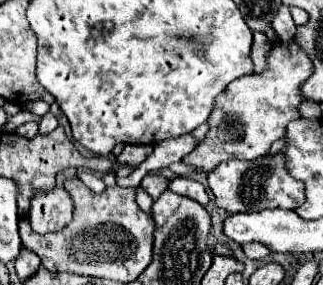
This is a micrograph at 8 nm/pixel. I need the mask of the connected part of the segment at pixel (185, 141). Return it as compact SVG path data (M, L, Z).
M184 134L184 136L170 138L170 140L154 144L152 154L130 176L126 176L126 178L116 176L116 184L118 186L134 186L136 188L140 184L140 180L144 178L144 174L148 174L152 170L166 168L172 162L180 162L186 154L190 154L194 150L194 144L196 144L196 140L190 134Z

